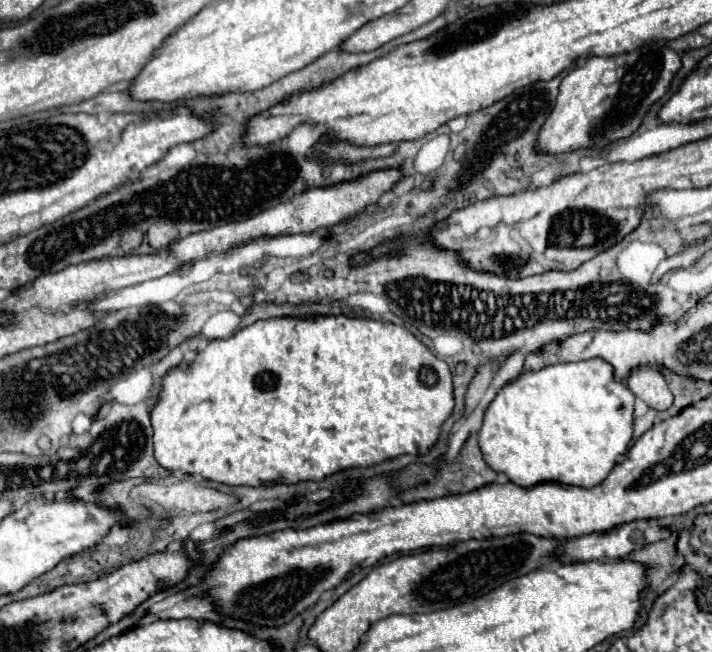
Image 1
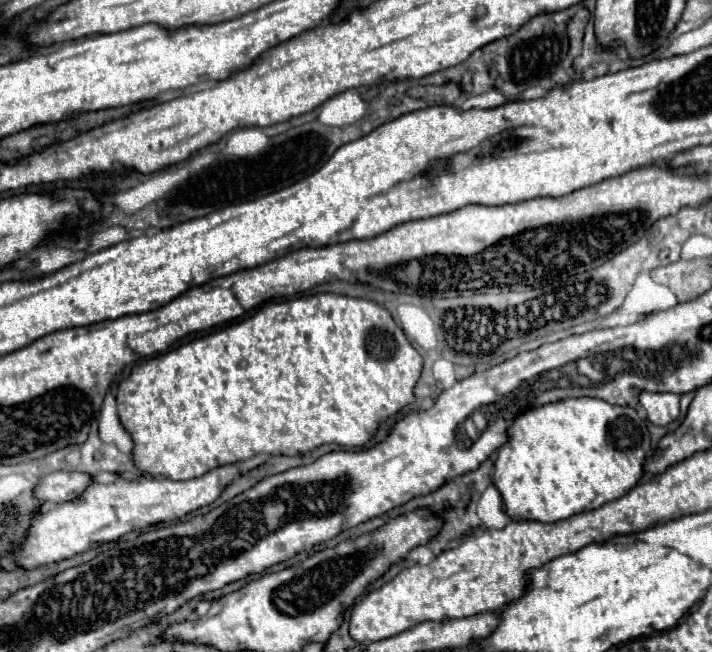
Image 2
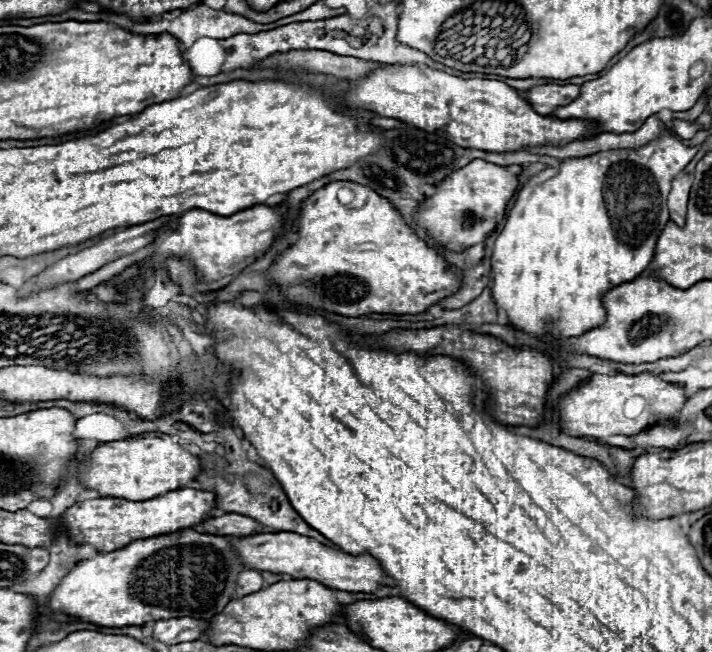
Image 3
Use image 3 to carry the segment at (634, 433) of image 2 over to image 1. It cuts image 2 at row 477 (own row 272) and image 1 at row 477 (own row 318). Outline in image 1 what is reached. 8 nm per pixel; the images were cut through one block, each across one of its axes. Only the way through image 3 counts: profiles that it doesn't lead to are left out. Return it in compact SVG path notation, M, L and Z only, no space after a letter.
M606 360L560 362L542 370L524 372L516 380L504 384L486 408L478 444L486 464L518 486L528 488L542 482L558 482L590 488L600 484L628 450L628 442L632 440L632 414L634 394L624 382L616 380L614 368Z

